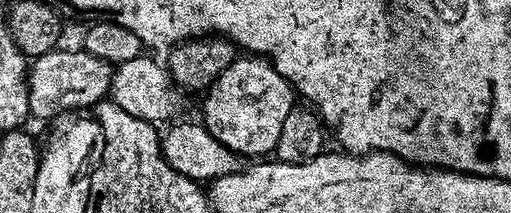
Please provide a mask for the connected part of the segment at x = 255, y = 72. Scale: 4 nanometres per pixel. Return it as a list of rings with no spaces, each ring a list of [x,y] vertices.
[[[255,54],[241,55],[226,66],[207,87],[204,97],[204,127],[222,142],[222,146],[244,158],[264,158],[275,153],[286,114],[298,104],[294,85],[282,78],[268,59]]]

